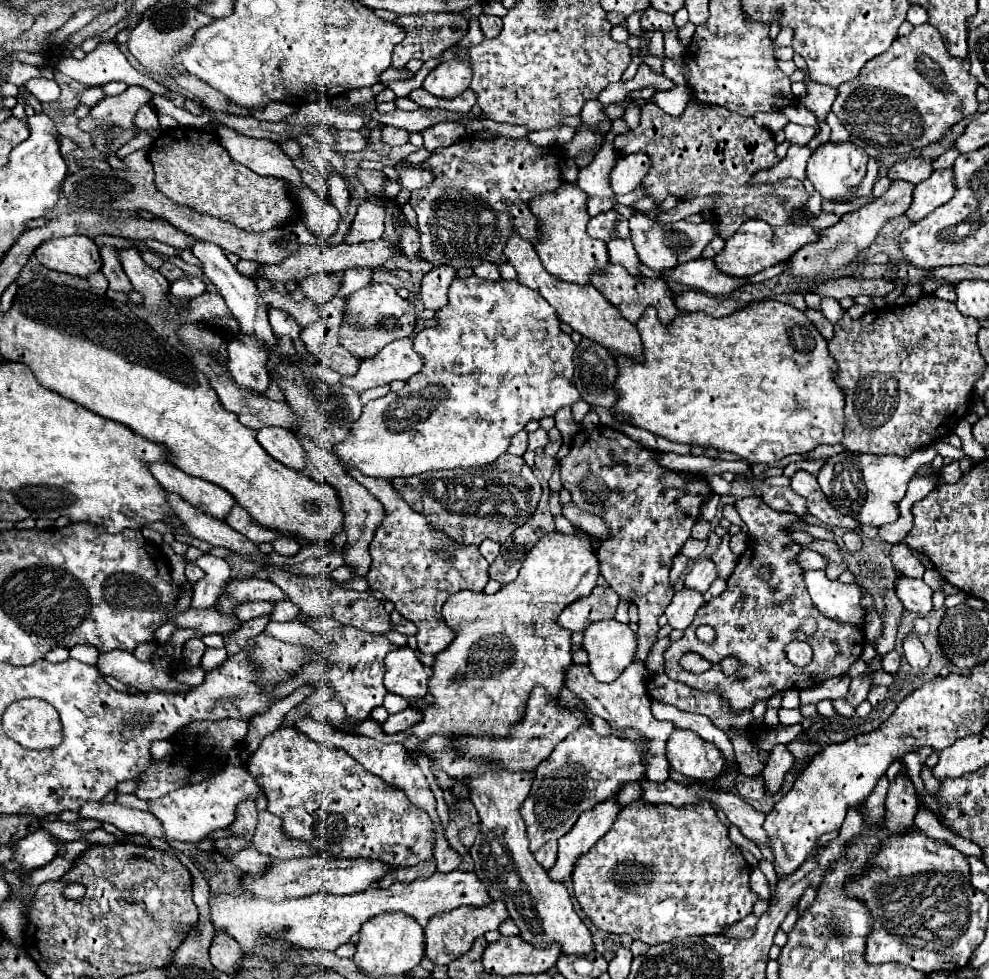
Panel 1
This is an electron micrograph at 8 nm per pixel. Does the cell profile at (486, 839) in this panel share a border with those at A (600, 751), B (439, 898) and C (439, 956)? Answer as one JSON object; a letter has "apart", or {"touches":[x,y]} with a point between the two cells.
{"A":{"touches":[523,818]},"B":{"touches":[484,884]},"C":{"touches":[504,904]}}

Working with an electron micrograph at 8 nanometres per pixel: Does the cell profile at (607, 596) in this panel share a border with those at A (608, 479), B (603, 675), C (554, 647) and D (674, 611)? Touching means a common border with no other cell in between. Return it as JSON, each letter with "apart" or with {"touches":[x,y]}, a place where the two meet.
{"A":{"touches":[615,591]},"B":{"touches":[597,621]},"C":{"touches":[567,606]},"D":"apart"}

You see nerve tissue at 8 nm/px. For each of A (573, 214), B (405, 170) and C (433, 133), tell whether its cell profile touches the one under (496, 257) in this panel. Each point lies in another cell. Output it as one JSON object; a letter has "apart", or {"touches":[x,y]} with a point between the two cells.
{"A":{"touches":[536,215]},"B":{"touches":[429,182]},"C":{"touches":[449,144]}}

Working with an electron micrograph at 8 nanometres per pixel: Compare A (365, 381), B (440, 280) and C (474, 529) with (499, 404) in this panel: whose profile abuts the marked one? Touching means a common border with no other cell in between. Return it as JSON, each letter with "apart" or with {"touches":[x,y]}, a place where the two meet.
{"A":{"touches":[421,355]},"B":{"touches":[446,295]},"C":{"touches":[450,468]}}

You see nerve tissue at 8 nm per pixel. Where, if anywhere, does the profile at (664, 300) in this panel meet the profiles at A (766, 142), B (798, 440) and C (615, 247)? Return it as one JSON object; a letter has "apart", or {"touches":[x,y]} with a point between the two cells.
{"A":"apart","B":{"touches":[658,317]},"C":{"touches":[625,269]}}

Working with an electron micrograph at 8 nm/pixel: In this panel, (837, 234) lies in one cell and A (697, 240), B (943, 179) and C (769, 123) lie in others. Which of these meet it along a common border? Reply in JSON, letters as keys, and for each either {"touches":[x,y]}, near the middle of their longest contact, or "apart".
{"A":"apart","B":{"touches":[911,200]},"C":"apart"}

